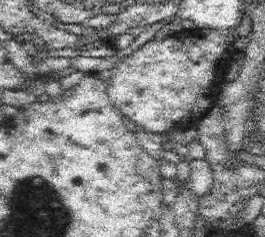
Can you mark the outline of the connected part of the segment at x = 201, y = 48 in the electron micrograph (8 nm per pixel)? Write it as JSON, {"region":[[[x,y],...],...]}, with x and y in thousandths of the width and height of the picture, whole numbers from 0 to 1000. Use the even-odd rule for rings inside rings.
{"region":[[[736,122],[736,127],[687,127],[672,131],[664,143],[626,156],[604,173],[558,173],[547,190],[517,203],[487,241],[460,249],[438,278],[426,287],[423,304],[400,316],[400,342],[408,350],[411,401],[419,405],[423,430],[464,464],[464,481],[491,506],[491,515],[509,527],[528,527],[547,540],[551,553],[577,553],[585,561],[653,561],[664,549],[702,549],[709,540],[728,540],[728,527],[747,515],[747,502],[770,473],[777,473],[777,456],[796,447],[792,430],[811,430],[811,422],[792,422],[792,414],[777,414],[777,405],[800,405],[800,363],[770,363],[770,270],[785,262],[823,262],[823,253],[838,253],[845,245],[845,228],[853,215],[872,215],[875,245],[891,236],[891,228],[875,215],[875,177],[891,165],[891,148],[879,143],[875,131],[792,131],[785,122]],[[717,304],[732,304],[747,329],[740,338],[717,338],[717,329],[702,329],[694,312],[717,312]]]}

